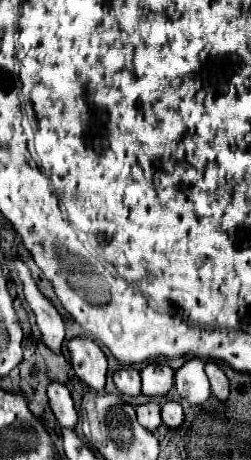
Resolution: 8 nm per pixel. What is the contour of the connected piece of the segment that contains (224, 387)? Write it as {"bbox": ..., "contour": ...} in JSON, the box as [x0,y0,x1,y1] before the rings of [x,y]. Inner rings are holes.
{"bbox":[206,361,230,401],"contour":[[[208,361],[206,363],[206,375],[210,379],[210,389],[212,393],[220,399],[220,401],[226,401],[228,395],[230,395],[230,385],[228,385],[228,377],[224,375],[224,371],[220,369],[220,365],[216,361]]]}

